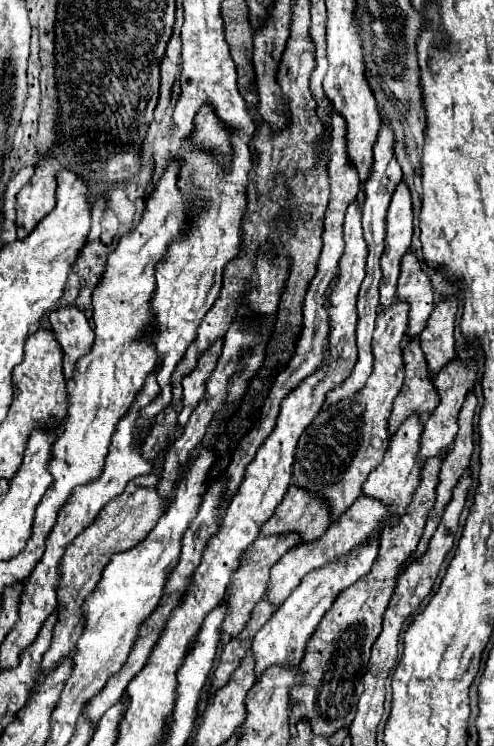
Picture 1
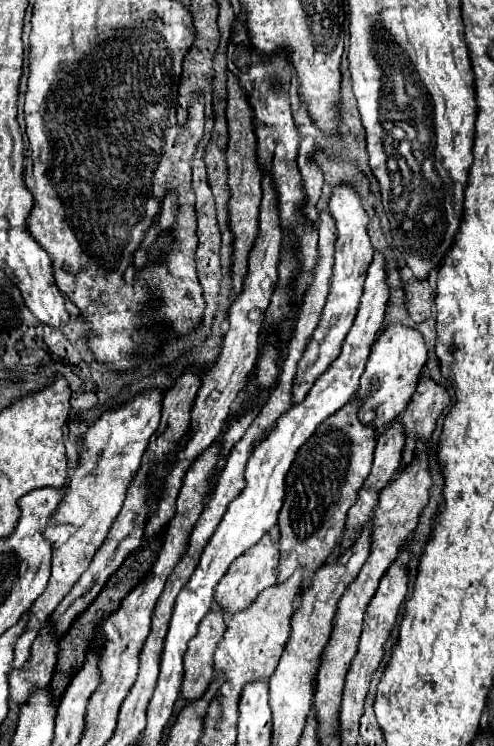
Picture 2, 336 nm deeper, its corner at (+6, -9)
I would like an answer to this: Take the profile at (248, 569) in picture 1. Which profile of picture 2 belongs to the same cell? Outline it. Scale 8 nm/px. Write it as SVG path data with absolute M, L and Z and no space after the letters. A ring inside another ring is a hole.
M214 607L200 623L198 633L188 643L184 657L184 683L180 695L186 703L200 699L214 679L214 651L226 631L226 615Z

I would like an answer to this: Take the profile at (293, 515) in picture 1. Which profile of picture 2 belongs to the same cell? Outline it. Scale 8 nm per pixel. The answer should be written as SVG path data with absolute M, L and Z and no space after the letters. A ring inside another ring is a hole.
M270 535L262 537L254 547L250 547L242 557L238 557L228 573L222 577L222 581L218 583L216 587L216 593L214 593L214 603L224 609L226 613L234 615L238 611L244 611L252 605L252 601L266 589L266 587L272 587L276 585L276 579L278 579L278 549L274 547L274 543L270 541Z

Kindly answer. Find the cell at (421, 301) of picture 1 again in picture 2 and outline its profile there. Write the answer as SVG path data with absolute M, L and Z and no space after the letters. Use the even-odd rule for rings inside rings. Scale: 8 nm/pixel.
M400 323L388 325L388 329L372 345L370 359L360 377L360 389L356 391L356 399L362 403L358 409L358 419L364 425L374 427L376 431L382 431L384 427L394 423L410 403L426 359L428 351L418 329L410 329Z

